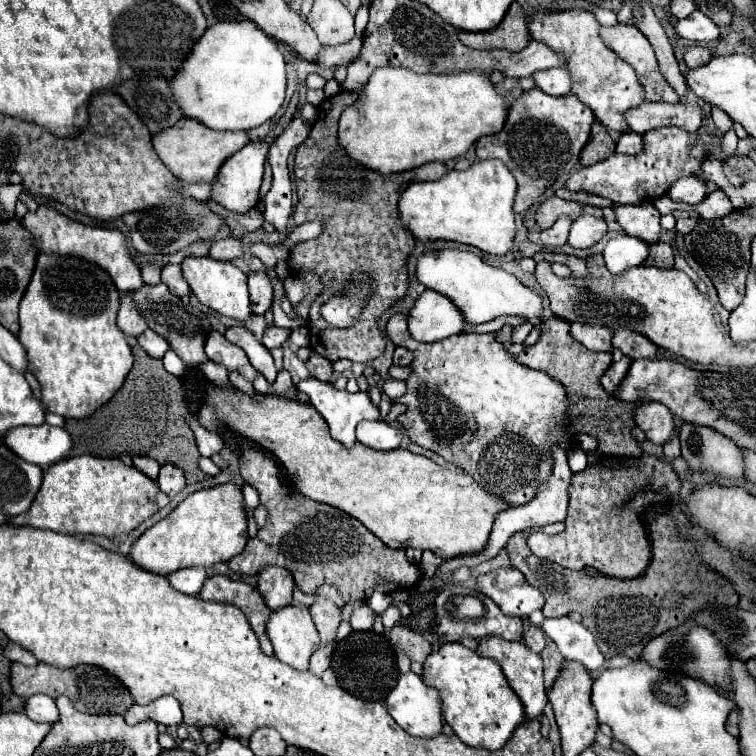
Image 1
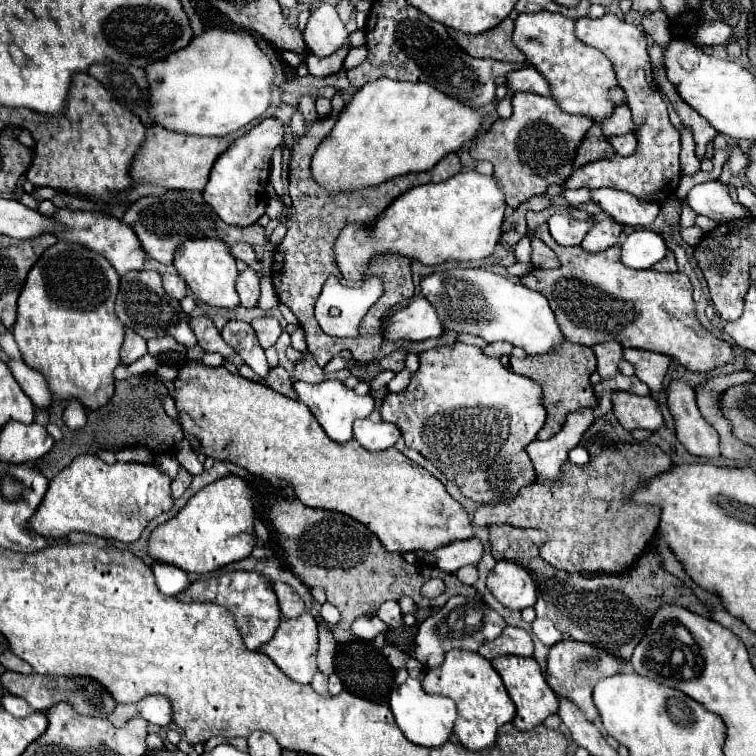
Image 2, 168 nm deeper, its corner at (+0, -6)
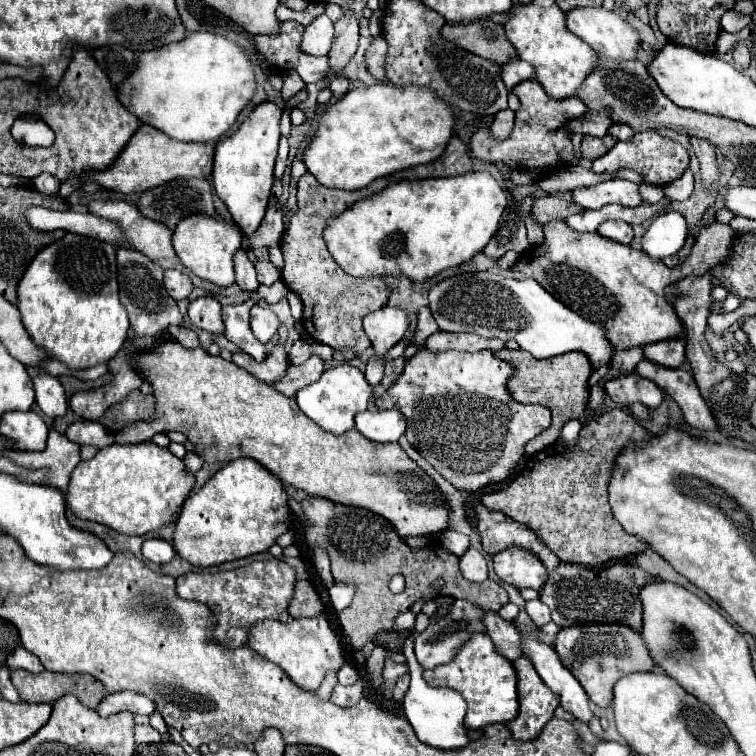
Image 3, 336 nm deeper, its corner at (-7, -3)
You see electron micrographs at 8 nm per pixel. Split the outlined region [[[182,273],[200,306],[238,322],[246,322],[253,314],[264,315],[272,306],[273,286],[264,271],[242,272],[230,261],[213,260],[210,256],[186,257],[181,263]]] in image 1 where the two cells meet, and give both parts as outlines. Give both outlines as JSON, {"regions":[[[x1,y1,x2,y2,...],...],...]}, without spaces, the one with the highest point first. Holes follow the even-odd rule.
{"regions":[[[210,256,186,257,181,263,182,273,196,296,200,306,222,314,238,322,246,322,252,316,248,291,248,277,238,266,230,261,213,260]],[[250,271,248,277,248,291,252,313,264,315,272,306,273,286,264,271]]]}

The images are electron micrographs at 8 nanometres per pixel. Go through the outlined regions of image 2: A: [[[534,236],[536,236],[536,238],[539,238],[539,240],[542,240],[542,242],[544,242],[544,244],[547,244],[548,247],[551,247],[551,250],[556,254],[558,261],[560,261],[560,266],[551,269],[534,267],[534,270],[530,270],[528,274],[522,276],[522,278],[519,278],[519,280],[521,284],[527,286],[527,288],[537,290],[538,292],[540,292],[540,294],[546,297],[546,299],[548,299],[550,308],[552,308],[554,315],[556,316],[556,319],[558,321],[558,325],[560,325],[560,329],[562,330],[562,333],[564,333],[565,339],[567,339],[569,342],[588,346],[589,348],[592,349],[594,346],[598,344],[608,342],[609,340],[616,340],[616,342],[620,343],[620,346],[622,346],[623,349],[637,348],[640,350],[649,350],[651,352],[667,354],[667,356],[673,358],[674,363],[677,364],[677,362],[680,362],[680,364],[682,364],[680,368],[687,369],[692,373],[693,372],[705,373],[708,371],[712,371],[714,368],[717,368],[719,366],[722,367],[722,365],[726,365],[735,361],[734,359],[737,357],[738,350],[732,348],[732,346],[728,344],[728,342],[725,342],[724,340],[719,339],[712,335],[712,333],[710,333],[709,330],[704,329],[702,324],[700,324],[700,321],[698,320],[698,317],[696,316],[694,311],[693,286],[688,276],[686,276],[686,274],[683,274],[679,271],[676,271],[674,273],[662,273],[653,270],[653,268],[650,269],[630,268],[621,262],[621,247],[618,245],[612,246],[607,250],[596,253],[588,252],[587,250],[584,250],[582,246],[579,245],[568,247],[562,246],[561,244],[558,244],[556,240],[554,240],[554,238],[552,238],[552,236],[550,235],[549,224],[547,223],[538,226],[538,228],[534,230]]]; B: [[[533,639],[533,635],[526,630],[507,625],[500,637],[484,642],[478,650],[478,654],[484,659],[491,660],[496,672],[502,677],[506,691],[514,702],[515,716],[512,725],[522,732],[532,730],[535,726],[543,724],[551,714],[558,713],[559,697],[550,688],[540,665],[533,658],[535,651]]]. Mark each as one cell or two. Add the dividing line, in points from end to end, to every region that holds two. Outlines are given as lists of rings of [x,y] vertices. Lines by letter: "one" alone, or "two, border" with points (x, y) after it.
A: one
B: two, border (532, 657), (506, 654), (491, 660)

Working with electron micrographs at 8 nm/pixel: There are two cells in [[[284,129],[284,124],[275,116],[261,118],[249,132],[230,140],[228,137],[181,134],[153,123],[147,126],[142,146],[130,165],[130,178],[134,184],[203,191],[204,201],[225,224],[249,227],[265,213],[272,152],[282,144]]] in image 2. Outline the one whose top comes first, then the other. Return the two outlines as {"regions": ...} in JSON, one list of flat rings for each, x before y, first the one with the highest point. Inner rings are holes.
{"regions":[[[275,116,261,118,249,132,240,137,234,136,229,148,212,165,203,197,225,224,249,227,265,213,269,200,266,184,269,184,272,152,282,144,284,129,284,124]],[[153,123,147,126,142,146,130,165,130,178,134,184,151,184,164,189,203,191,208,184,212,165,220,154,229,148,230,143,228,137,181,134]]]}

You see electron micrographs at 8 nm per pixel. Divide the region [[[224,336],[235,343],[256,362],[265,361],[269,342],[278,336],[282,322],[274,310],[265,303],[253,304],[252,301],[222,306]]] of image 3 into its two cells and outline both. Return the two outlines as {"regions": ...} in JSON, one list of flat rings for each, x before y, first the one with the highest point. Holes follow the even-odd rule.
{"regions":[[[250,300,230,306,222,306,224,336,231,343,235,343,240,351,244,351,256,362,265,361,269,346,255,338,250,327,250,309,253,303]],[[265,303,253,304,250,309,250,327,253,335,261,343,268,345,277,332,282,322,274,310]]]}

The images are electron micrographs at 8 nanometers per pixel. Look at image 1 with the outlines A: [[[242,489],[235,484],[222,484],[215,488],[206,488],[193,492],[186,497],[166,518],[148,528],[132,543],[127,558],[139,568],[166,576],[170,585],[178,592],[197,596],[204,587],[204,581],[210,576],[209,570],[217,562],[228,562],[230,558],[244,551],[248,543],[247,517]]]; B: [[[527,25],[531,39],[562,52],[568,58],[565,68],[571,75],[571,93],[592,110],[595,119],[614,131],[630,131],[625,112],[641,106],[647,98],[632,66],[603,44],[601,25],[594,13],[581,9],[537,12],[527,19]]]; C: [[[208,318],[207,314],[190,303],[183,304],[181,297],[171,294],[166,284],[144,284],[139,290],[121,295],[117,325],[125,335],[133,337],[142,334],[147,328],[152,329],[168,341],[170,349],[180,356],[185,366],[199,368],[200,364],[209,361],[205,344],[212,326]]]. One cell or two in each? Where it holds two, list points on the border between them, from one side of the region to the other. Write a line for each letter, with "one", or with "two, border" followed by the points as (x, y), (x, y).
A: two, border (208, 570), (203, 565), (188, 566), (172, 571), (167, 577)
B: one
C: two, border (131, 293), (139, 310), (148, 327)

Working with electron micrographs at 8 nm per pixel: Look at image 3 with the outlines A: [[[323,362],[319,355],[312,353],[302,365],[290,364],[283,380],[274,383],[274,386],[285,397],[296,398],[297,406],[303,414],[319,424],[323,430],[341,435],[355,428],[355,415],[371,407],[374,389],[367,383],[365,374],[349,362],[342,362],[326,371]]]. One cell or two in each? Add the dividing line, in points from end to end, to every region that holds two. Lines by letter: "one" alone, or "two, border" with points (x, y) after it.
A: two, border (324, 370), (317, 380), (306, 384), (295, 395), (296, 397)

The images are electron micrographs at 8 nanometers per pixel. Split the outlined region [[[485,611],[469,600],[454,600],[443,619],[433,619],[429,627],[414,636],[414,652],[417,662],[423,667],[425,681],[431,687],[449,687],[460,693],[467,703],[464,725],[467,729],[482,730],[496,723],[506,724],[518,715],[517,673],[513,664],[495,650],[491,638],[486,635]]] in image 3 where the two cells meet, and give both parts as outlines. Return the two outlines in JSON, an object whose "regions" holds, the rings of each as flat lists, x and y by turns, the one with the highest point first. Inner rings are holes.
{"regions":[[[454,600,449,612,445,612,443,619,433,619,429,627,414,636,414,652,417,662,424,670,434,669,439,665,450,663,457,652,464,647,475,633,486,632,484,624,485,611,469,600]],[[486,632,475,633,450,663,424,670,423,678,431,687,449,687,460,693,467,703,464,725,482,730,496,723,506,724,518,715,517,673,513,664,495,650]]]}

